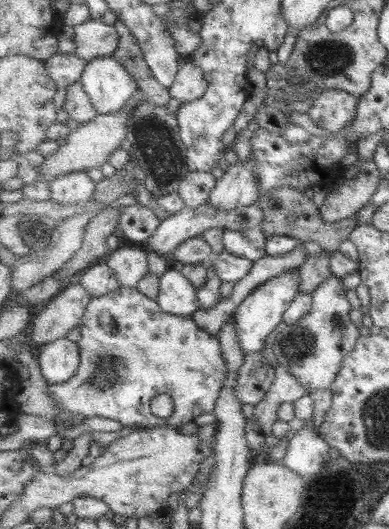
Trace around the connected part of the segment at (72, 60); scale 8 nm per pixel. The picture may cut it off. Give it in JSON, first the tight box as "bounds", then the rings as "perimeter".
{"bounds":[47,53,89,89],"perimeter":[[[56,53],[47,61],[49,73],[57,81],[57,86],[68,89],[71,85],[82,81],[89,60],[83,59],[76,53]]]}

